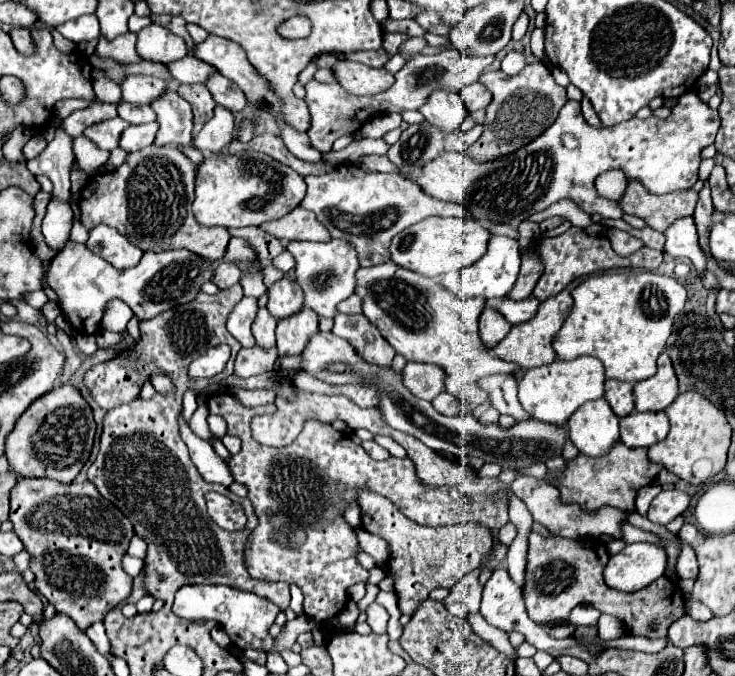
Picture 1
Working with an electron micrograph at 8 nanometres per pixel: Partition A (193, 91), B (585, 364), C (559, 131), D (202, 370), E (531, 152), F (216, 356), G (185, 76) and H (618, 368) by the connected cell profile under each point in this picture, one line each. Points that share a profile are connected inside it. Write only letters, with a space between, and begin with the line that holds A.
A
B
C E
D F
G
H

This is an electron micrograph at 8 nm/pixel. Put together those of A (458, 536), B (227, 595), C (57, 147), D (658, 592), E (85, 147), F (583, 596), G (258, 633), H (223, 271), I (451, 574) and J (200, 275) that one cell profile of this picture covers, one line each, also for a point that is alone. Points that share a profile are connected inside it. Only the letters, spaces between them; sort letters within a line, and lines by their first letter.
A I
B G
C
D F
E
H
J

